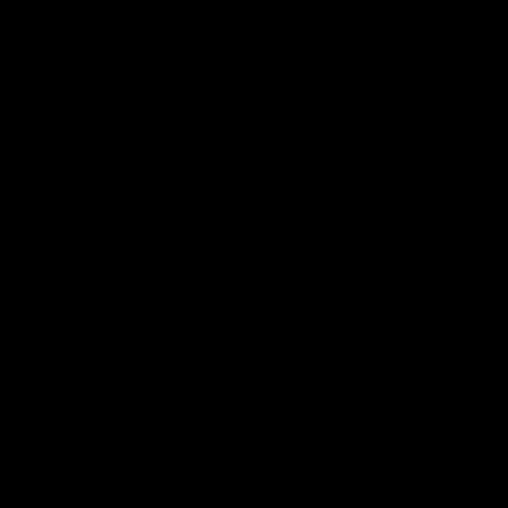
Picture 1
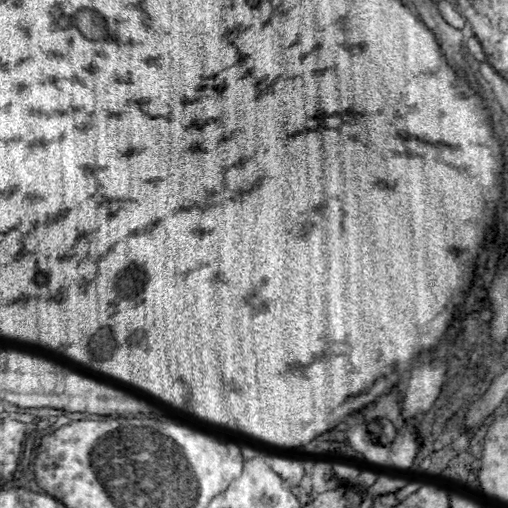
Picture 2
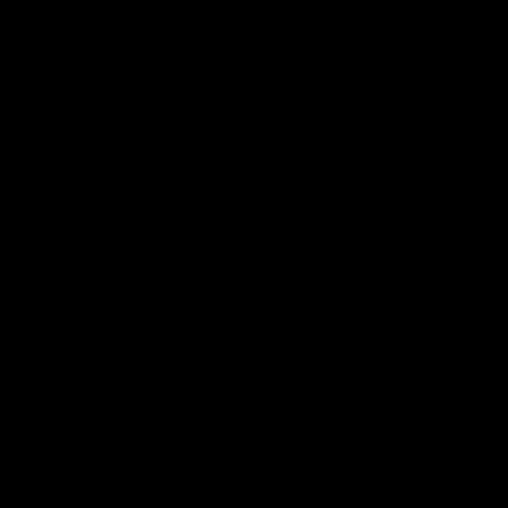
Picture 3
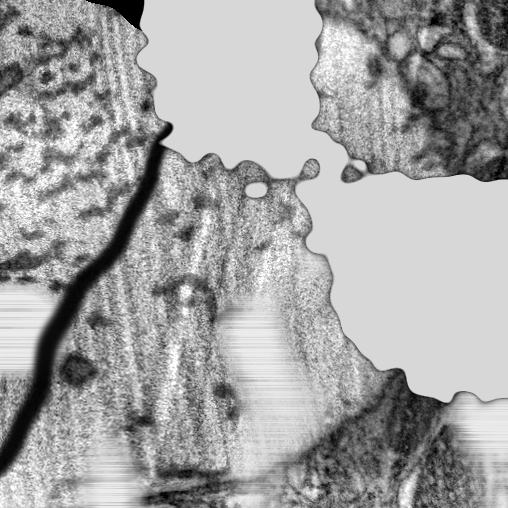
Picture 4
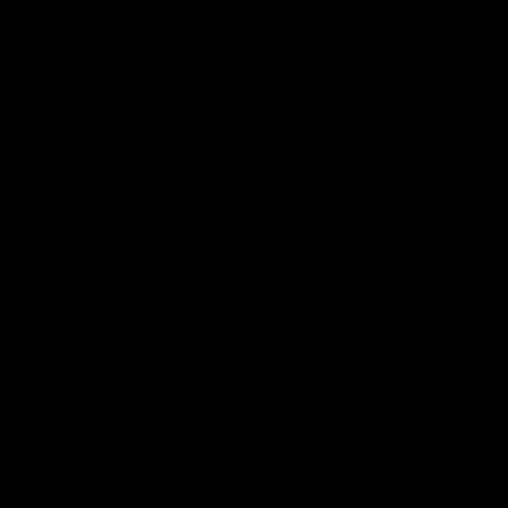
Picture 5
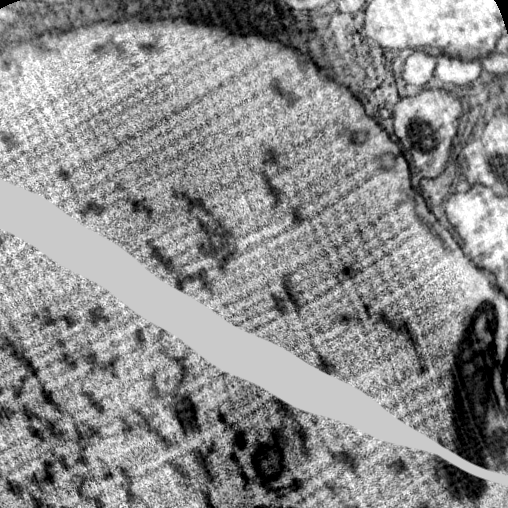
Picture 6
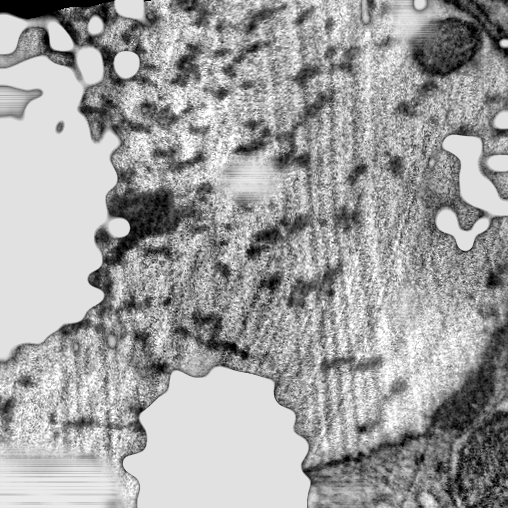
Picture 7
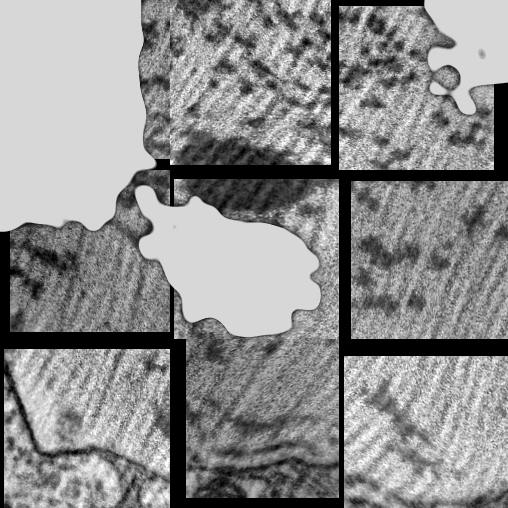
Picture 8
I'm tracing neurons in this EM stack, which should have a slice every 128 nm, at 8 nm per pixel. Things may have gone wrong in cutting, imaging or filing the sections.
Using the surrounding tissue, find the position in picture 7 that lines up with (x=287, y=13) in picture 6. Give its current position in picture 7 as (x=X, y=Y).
(x=444, y=437)

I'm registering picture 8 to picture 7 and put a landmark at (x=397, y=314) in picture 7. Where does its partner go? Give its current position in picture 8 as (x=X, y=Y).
(x=418, y=393)

